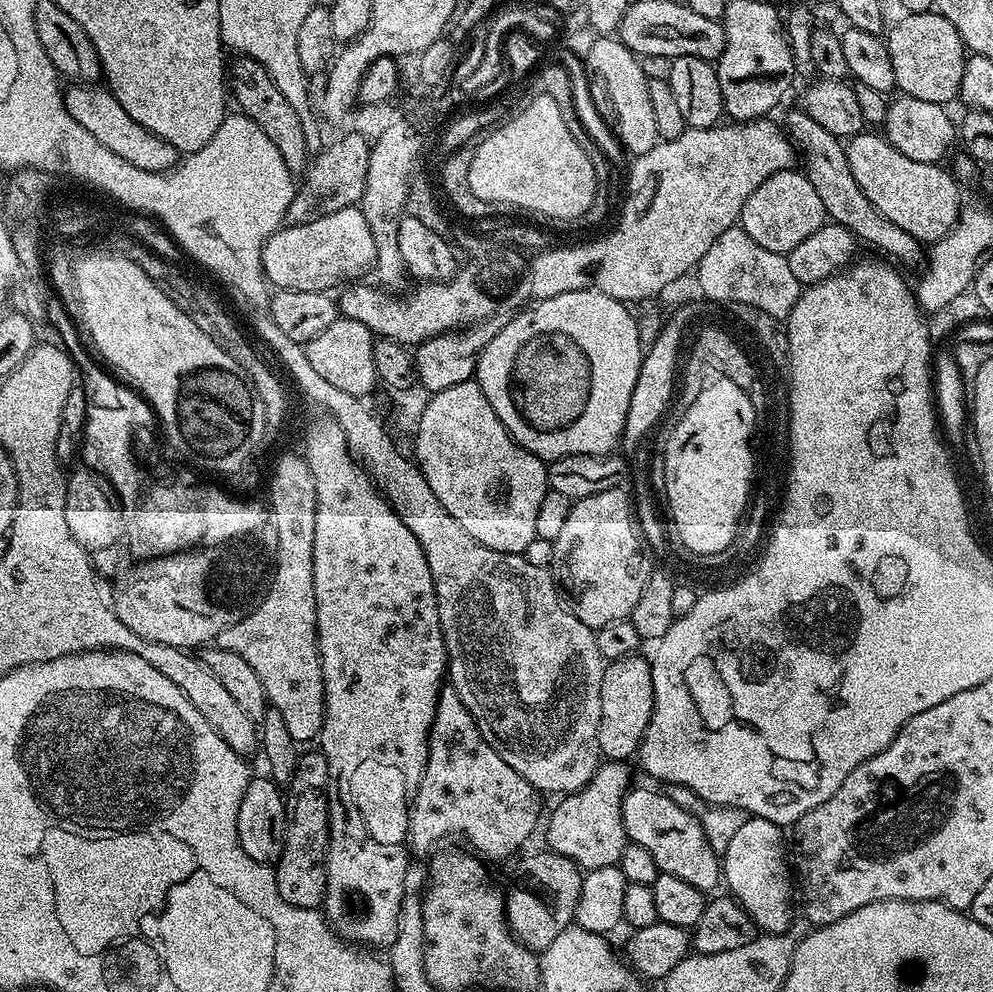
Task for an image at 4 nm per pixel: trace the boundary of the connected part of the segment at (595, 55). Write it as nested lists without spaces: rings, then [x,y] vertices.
[[[600,34],[588,48],[586,64],[591,75],[604,83],[604,92],[608,95],[608,104],[616,115],[614,131],[620,139],[620,146],[625,153],[633,157],[646,154],[646,150],[654,150],[660,140],[658,126],[654,123],[654,109],[650,107],[649,73],[644,73],[641,57],[631,52],[615,35]]]

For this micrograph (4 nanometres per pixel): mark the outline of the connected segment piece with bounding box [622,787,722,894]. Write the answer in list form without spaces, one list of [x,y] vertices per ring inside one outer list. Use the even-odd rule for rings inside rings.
[[[633,787],[624,795],[622,802],[622,818],[624,819],[624,829],[631,843],[643,846],[650,850],[654,862],[660,867],[661,872],[674,874],[674,878],[682,878],[690,886],[694,886],[705,894],[712,894],[717,891],[716,887],[722,884],[722,860],[716,851],[706,842],[706,834],[702,826],[697,822],[696,817],[687,808],[678,806],[663,791],[651,792],[648,788]]]

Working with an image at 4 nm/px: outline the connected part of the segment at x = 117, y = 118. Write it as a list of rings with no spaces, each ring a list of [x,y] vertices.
[[[76,82],[65,87],[63,93],[64,105],[70,118],[74,118],[74,122],[78,122],[78,126],[82,126],[86,134],[98,138],[98,142],[102,142],[106,150],[118,154],[118,158],[126,158],[126,162],[138,166],[138,170],[166,172],[169,168],[176,167],[178,163],[176,148],[152,132],[146,131],[138,122],[134,122],[134,118],[130,118],[130,114],[122,110],[118,98],[112,95],[107,87],[93,86],[88,82]]]

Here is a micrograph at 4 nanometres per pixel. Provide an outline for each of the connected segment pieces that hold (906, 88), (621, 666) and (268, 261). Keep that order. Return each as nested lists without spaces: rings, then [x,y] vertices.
[[[935,10],[901,16],[901,20],[886,32],[896,88],[910,98],[922,98],[922,102],[951,105],[951,100],[955,101],[960,94],[966,59],[966,49],[958,30],[954,30],[949,20]]]
[[[643,655],[627,656],[624,660],[611,661],[602,678],[602,714],[598,742],[601,757],[612,762],[624,762],[640,751],[640,740],[654,710],[654,682],[652,666]]]
[[[353,206],[326,214],[326,218],[318,218],[309,224],[281,227],[266,242],[261,260],[269,285],[277,289],[328,292],[359,281],[367,277],[364,276],[367,272],[369,275],[373,271],[376,262],[374,238],[359,207]]]

